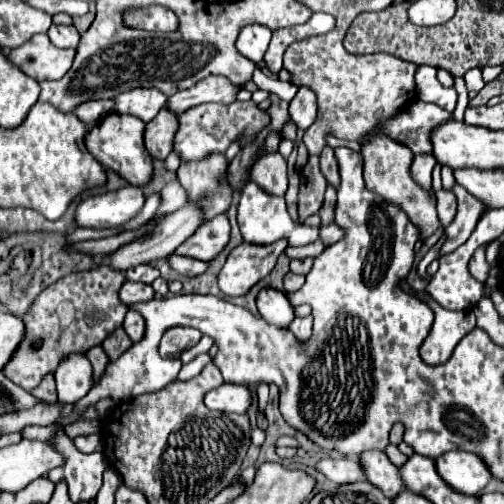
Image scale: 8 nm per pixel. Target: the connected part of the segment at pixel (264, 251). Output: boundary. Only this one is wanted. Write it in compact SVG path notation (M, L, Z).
M276 241L272 245L250 245L240 243L232 249L226 259L218 283L226 297L246 295L258 281L268 277L276 267L278 255L288 247L286 241Z

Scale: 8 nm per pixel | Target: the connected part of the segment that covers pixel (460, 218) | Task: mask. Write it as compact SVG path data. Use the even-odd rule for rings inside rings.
M454 183L452 193L458 199L458 213L456 213L454 221L444 229L448 239L442 247L442 255L460 247L470 237L470 233L474 231L480 215L486 211L486 207L476 197L470 197L470 193L466 193L466 189L462 189L462 185Z

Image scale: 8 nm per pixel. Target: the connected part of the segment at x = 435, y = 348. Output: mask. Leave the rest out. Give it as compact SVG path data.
M406 279L400 281L400 287L404 291L414 293L416 297L420 297L422 301L426 301L434 311L436 311L436 321L434 327L430 331L430 335L426 337L426 341L420 347L420 357L428 363L428 365L440 365L444 361L450 359L452 349L458 345L458 341L476 327L476 317L474 311L460 310L451 311L440 307L438 303L434 303L424 291L413 289Z

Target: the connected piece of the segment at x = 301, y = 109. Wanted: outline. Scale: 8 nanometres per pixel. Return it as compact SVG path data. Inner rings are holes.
M300 87L296 97L290 103L290 119L298 125L298 129L308 129L316 121L316 97L310 89Z

